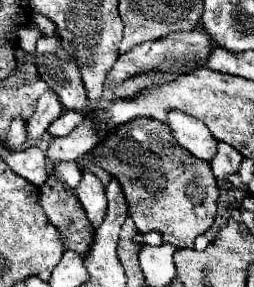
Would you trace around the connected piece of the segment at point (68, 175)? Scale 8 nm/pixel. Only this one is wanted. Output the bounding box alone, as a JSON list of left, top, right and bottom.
[54,162,82,188]

